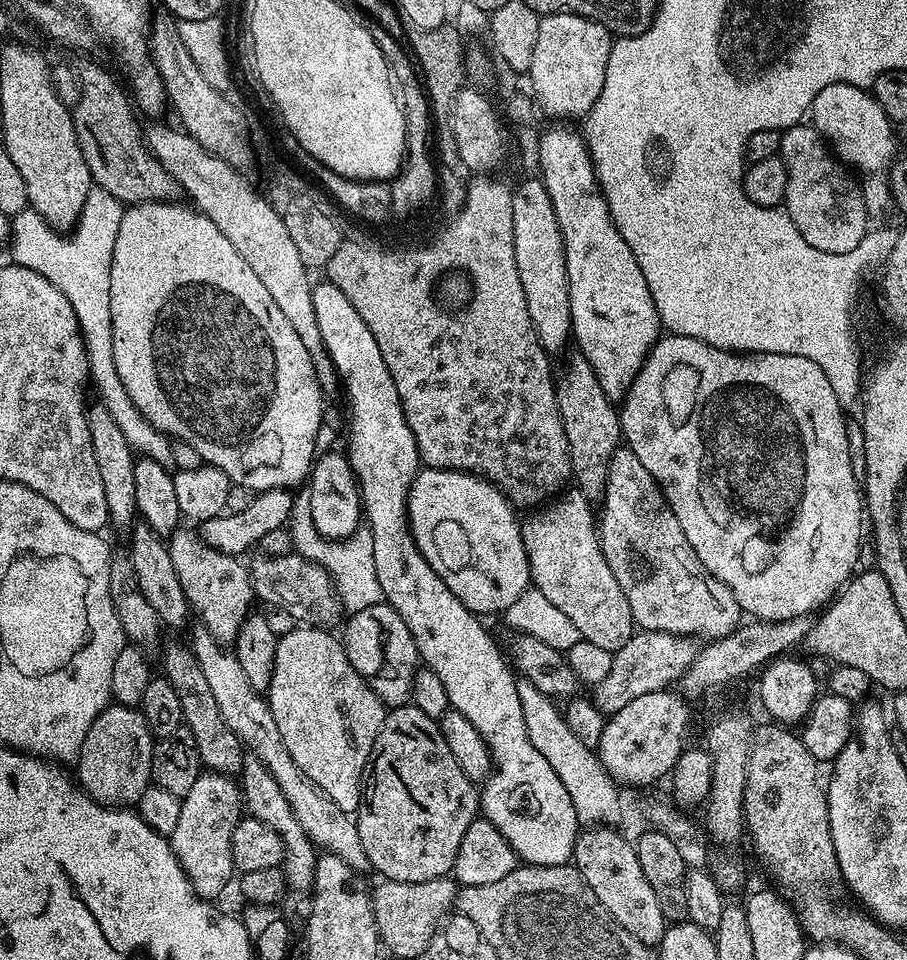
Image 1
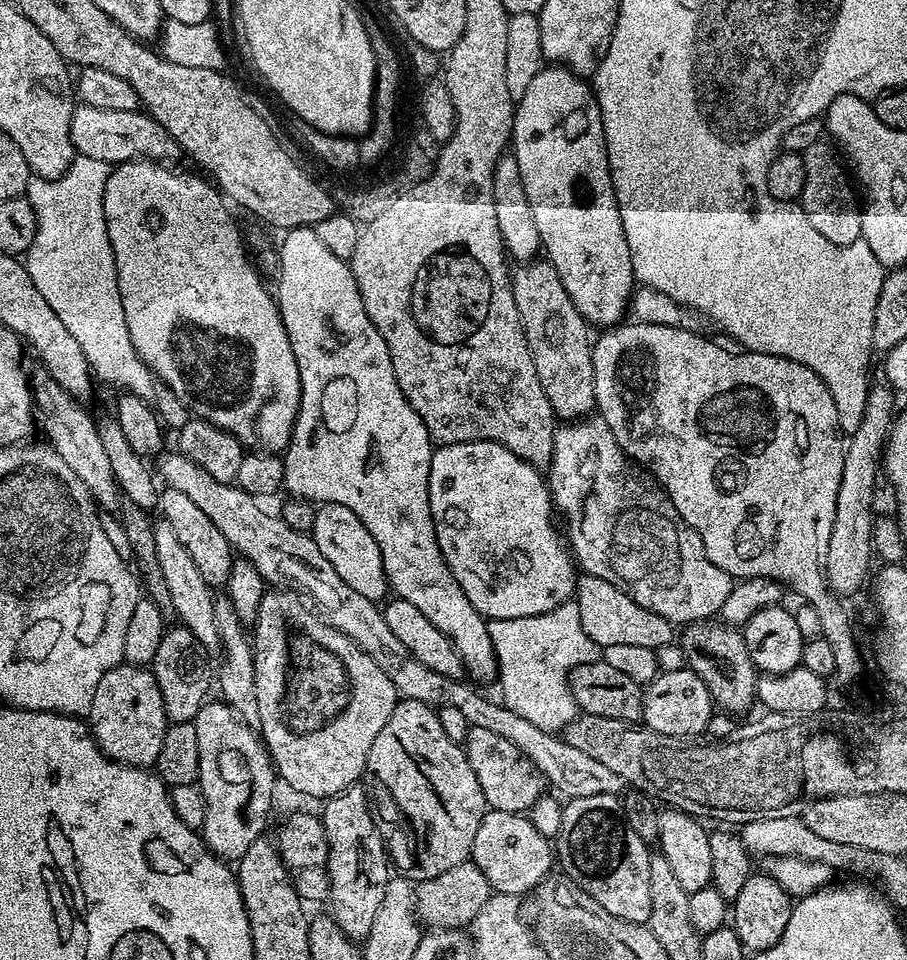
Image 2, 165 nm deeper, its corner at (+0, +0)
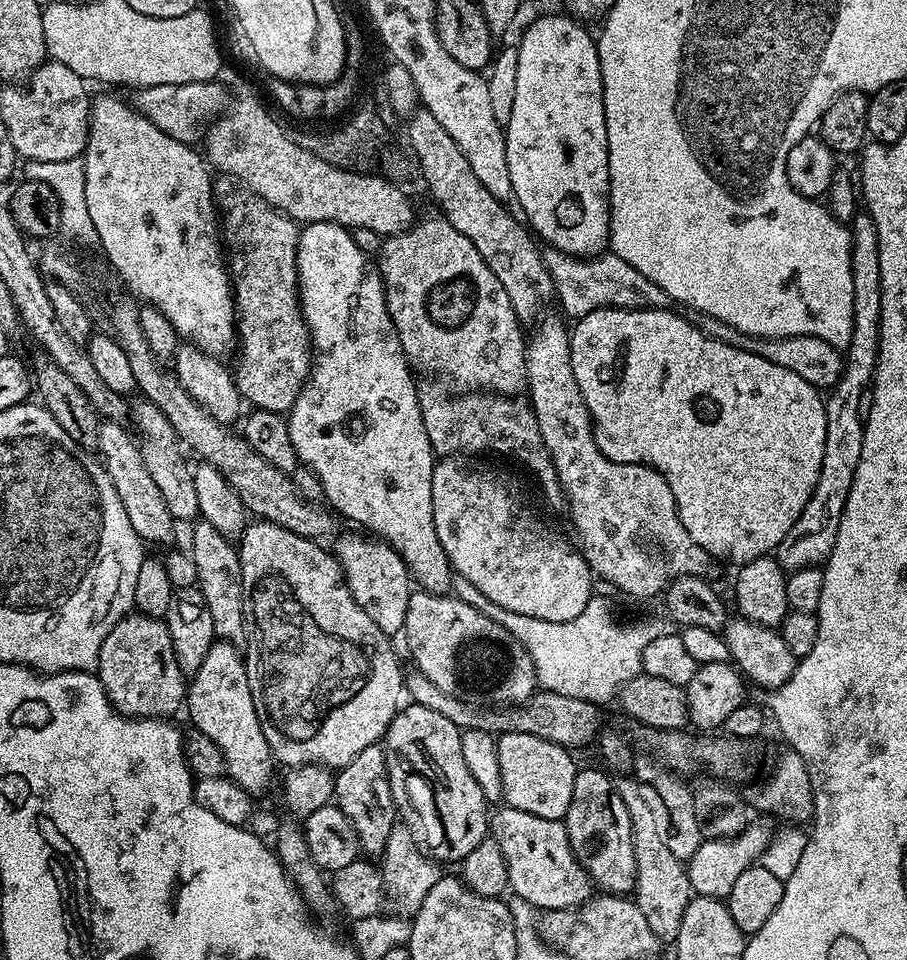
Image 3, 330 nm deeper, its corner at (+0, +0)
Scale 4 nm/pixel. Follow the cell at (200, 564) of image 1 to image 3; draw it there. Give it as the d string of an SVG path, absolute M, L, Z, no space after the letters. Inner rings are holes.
M143 398L137 399L137 404L133 403L130 408L131 427L138 437L142 462L146 462L146 470L150 478L158 486L162 499L166 502L166 510L170 510L173 521L188 520L192 522L200 515L198 508L198 493L194 490L194 478L192 477L193 469L188 468L184 461L186 455L185 449L176 437L174 426L170 426L170 418L154 406L154 402Z

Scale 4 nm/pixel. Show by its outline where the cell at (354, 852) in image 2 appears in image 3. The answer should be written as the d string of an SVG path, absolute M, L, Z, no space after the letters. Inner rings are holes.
M383 743L366 746L366 750L362 750L362 754L356 755L345 768L339 769L335 773L335 778L334 803L336 807L342 810L342 814L346 814L346 818L350 818L350 822L354 826L354 832L358 834L361 853L372 858L379 857L386 846L386 838L390 838L390 830L397 827L398 824L398 813L390 790L390 778L388 777Z

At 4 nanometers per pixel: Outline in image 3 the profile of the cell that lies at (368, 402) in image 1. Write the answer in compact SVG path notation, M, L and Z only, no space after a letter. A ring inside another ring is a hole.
M314 222L313 224L303 225L300 229L300 241L298 242L298 254L296 255L296 273L300 283L300 309L304 315L308 333L312 335L314 355L312 357L312 372L308 375L308 383L301 390L292 411L287 413L286 416L288 429L290 430L290 442L294 442L294 450L298 454L301 465L314 470L314 474L318 474L322 478L324 500L341 517L344 515L346 519L361 524L364 527L361 529L367 530L373 537L389 544L402 558L402 562L408 567L413 581L423 591L432 592L436 596L443 596L451 589L454 573L452 563L448 561L446 550L442 550L442 542L438 542L438 530L434 530L434 502L432 501L434 453L430 446L430 438L426 438L426 426L422 422L421 393L416 392L416 384L412 381L413 369L410 367L406 354L402 350L398 330L394 330L394 322L388 313L384 280L380 276L380 269L365 252L358 250L358 242L354 242L349 229L343 228L341 224L335 224L334 222Z

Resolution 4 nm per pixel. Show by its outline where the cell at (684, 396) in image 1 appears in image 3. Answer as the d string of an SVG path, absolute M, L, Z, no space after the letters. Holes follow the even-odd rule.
M671 307L603 308L575 321L576 328L574 324L570 332L570 362L578 390L582 390L584 405L592 416L596 445L602 454L606 454L606 458L614 462L645 464L661 472L670 486L670 494L674 494L678 518L682 526L686 526L686 534L690 534L690 538L694 538L694 542L698 542L698 546L702 546L702 550L712 557L720 559L721 556L724 560L743 562L769 555L782 542L782 538L786 538L786 530L798 522L798 514L802 514L806 502L810 502L810 494L818 482L822 454L826 450L825 397L821 389L806 382L806 378L798 378L794 370L786 370L786 366L778 366L758 354L715 340L697 328L691 319L687 320L672 311Z

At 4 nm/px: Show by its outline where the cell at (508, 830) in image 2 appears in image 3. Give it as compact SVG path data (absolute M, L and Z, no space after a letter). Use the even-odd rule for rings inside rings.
M507 806L501 807L500 813L493 815L490 820L491 839L502 846L502 854L506 858L508 870L508 887L513 893L521 895L537 910L553 912L563 908L579 909L593 895L594 885L588 879L586 870L576 860L572 853L572 847L566 834L566 826L563 820L551 820L550 818L538 818L534 814L526 814L526 810L514 810Z

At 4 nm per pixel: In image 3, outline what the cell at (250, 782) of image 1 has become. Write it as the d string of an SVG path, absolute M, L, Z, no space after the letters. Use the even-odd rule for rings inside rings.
M206 520L193 523L192 548L190 554L194 558L194 566L198 566L197 585L202 597L206 600L206 607L210 610L210 619L214 621L214 630L217 637L227 640L229 644L243 645L246 640L246 625L244 623L244 591L242 590L242 562L237 545L218 534L218 530Z

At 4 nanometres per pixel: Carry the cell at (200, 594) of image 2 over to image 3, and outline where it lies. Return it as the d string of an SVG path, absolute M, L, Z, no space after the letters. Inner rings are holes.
M104 420L98 430L95 449L106 474L110 474L110 482L114 482L114 490L118 490L118 498L122 498L122 506L126 509L126 518L130 518L130 526L134 526L141 540L149 545L168 544L172 540L174 527L172 515L170 510L166 510L166 502L146 470L146 462L142 462L137 437L127 427L124 429L124 426L118 420Z

